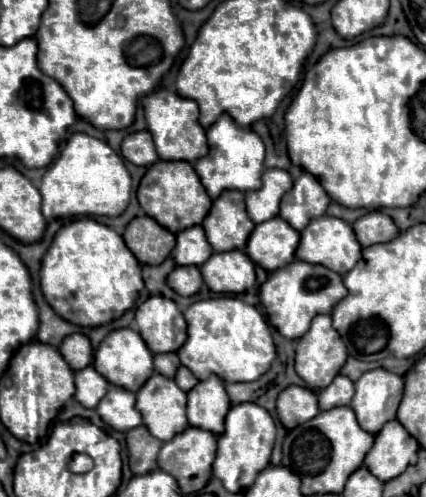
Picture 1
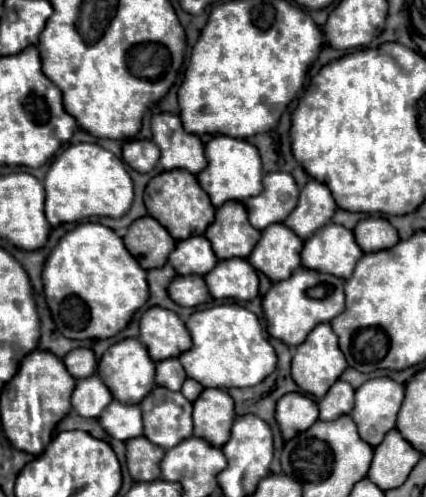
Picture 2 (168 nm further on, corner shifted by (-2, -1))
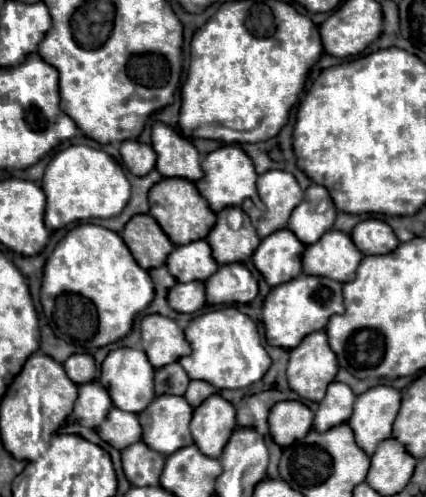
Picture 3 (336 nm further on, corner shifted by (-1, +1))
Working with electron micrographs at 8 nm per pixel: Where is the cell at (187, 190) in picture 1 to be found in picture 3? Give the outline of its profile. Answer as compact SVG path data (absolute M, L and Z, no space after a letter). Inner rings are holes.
M177 177L161 179L149 191L149 205L151 205L149 213L157 219L157 223L161 225L165 235L173 241L173 245L187 245L189 241L205 239L211 227L215 225L215 213L209 209L207 201L199 195L195 185L185 179Z

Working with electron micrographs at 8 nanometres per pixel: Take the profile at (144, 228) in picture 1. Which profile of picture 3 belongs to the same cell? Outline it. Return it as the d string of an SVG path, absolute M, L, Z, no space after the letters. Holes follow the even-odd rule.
M147 213L131 217L131 221L125 225L121 237L127 243L129 251L133 253L135 261L143 269L153 269L153 267L165 265L169 253L175 249L175 245L163 233L163 229L157 225L157 221Z

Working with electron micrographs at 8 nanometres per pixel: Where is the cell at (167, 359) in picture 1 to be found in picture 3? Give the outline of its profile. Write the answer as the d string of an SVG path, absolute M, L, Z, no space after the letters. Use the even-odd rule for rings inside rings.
M179 363L165 365L155 373L155 393L157 395L183 395L189 385L189 375Z

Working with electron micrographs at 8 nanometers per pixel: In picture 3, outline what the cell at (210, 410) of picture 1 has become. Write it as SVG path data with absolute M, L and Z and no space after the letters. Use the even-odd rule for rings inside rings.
M219 393L205 399L193 411L191 419L193 443L207 457L213 459L221 457L221 451L227 445L233 429L235 429L235 409Z

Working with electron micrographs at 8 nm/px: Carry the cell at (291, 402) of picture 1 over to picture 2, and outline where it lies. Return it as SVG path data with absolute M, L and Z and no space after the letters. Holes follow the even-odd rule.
M286 393L276 405L276 421L282 437L292 439L298 431L306 431L318 421L318 403L302 393Z

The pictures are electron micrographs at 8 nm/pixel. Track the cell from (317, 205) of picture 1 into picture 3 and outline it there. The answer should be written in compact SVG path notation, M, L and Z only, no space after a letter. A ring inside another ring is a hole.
M311 183L305 191L305 201L297 205L289 219L289 229L303 245L313 245L335 223L337 209L325 187Z

